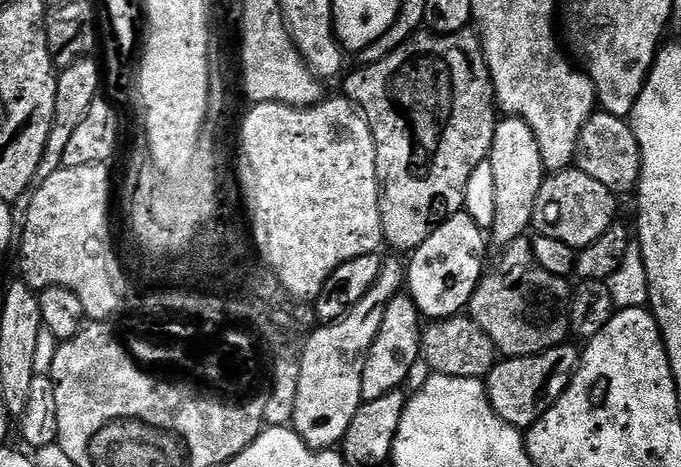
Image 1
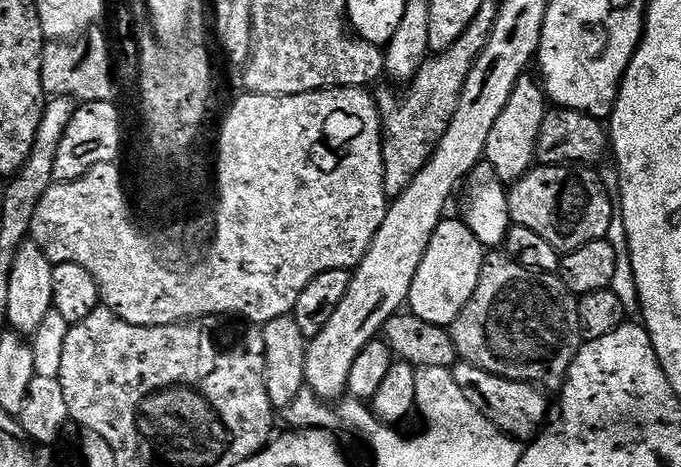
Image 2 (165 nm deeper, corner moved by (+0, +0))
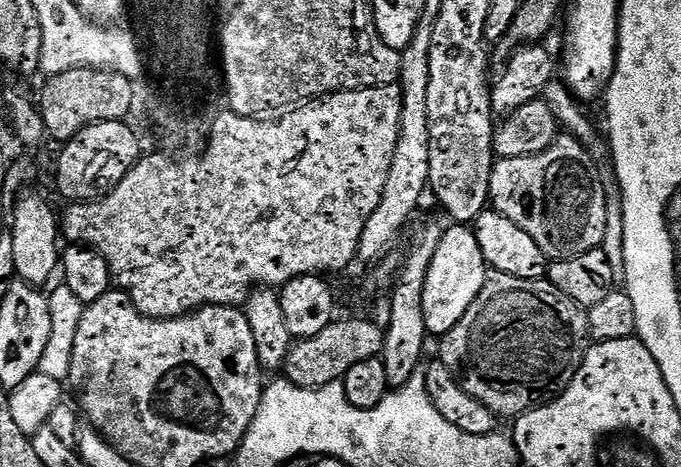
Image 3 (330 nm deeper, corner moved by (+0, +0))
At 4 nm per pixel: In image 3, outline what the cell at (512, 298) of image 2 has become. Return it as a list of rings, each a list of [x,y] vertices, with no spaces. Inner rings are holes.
[[[489,271],[482,290],[478,290],[478,298],[462,314],[462,322],[445,334],[439,344],[438,359],[452,371],[470,398],[482,402],[497,418],[515,418],[552,403],[568,389],[590,347],[588,313],[546,278],[527,280]]]

